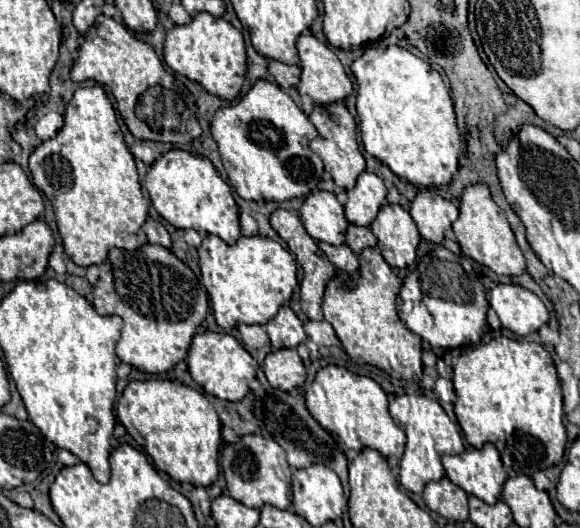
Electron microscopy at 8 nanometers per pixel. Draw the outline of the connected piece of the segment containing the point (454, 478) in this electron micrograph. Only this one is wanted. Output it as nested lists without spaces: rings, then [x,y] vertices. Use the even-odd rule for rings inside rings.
[[[494,444],[480,450],[468,450],[456,456],[442,456],[442,466],[452,484],[460,486],[466,494],[496,504],[506,482],[506,470]]]

